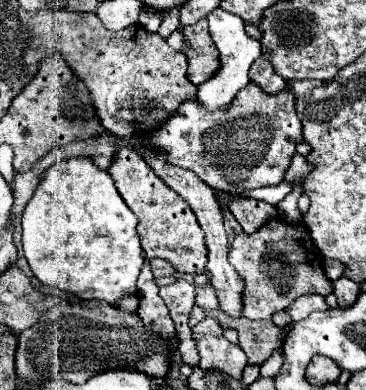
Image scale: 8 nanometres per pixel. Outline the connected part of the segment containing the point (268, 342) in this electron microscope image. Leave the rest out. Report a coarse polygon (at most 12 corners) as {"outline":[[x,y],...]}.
{"outline":[[207,315],[238,331],[250,365],[262,365],[282,347],[288,327],[246,317]]}

